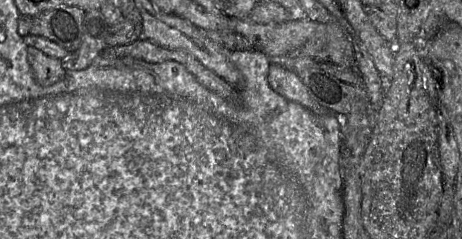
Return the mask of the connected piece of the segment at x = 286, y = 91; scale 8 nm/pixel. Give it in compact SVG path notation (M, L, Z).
M270 64L268 82L276 93L289 101L299 103L317 115L331 113L329 109L319 104L309 95L296 73L279 64Z

